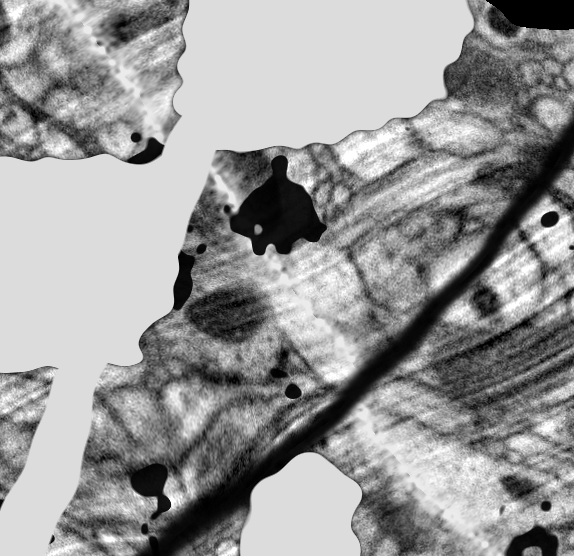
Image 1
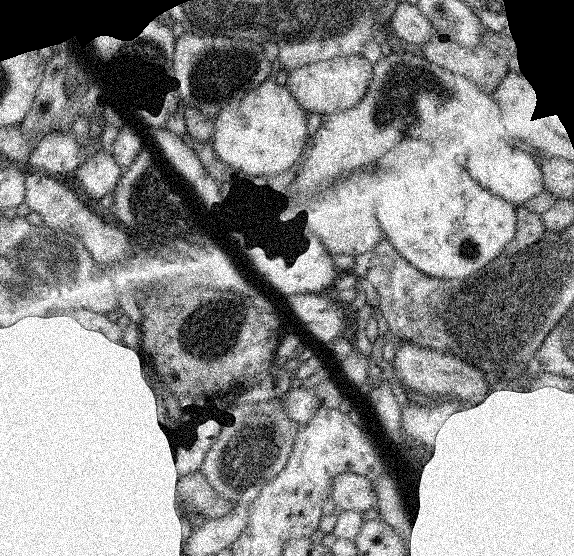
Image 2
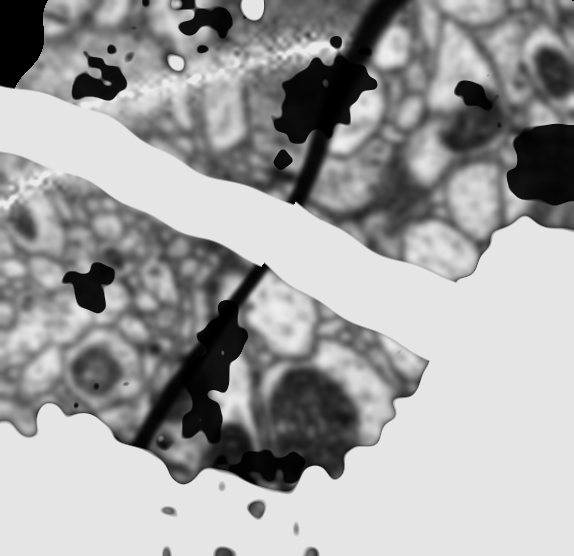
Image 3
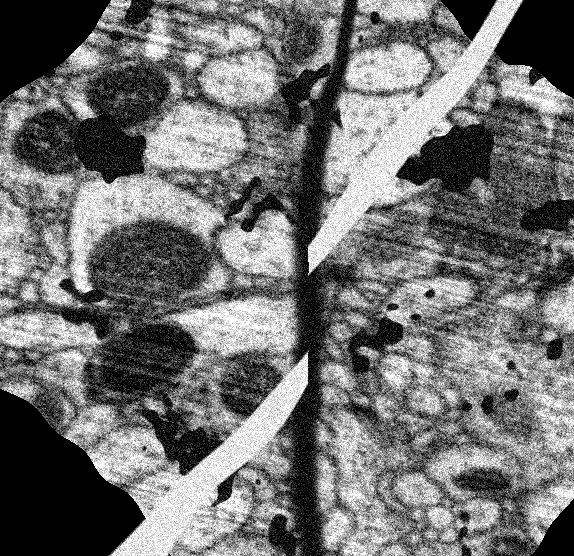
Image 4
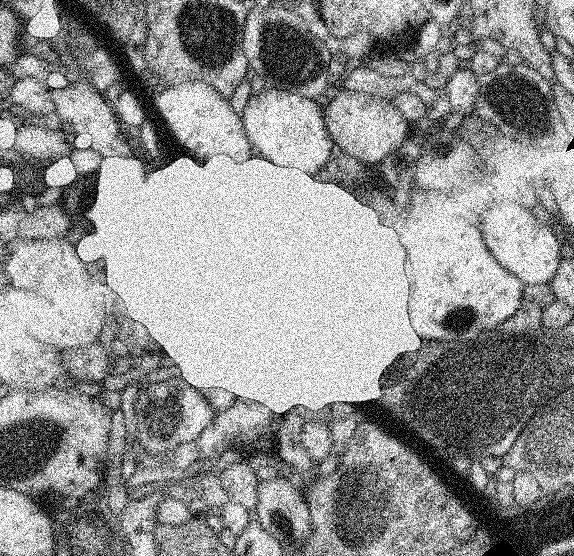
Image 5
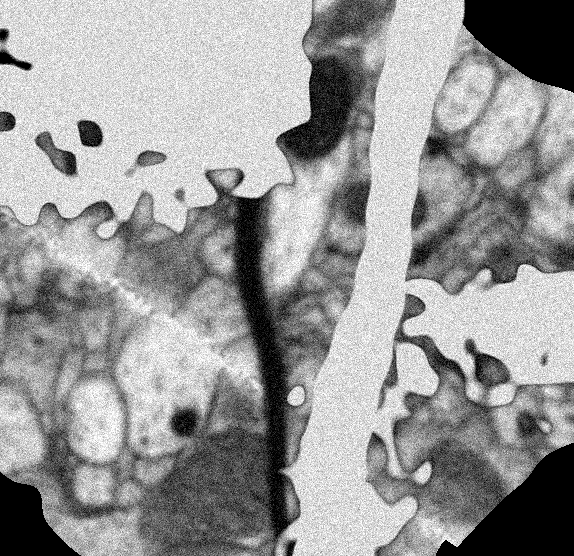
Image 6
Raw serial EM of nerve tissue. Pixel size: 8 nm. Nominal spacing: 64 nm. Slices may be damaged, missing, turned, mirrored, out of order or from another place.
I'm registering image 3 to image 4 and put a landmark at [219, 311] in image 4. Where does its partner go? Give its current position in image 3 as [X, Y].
[243, 390]

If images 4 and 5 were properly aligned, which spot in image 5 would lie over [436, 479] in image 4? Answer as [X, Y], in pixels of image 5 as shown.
[267, 498]

